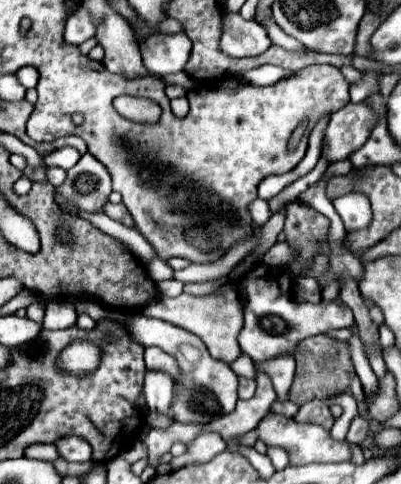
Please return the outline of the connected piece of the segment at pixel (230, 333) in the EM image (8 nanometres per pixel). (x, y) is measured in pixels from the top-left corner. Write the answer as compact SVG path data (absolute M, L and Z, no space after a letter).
M229 283L219 287L213 295L207 295L207 297L191 297L191 295L183 293L183 295L173 297L173 299L169 299L169 297L167 299L157 299L141 311L125 309L125 313L143 313L147 317L157 317L157 319L169 321L177 327L183 327L183 329L195 333L197 337L203 339L203 343L207 345L213 359L219 359L223 363L233 363L241 355L237 335L243 327L243 307L241 307L241 301L239 301L239 293Z

